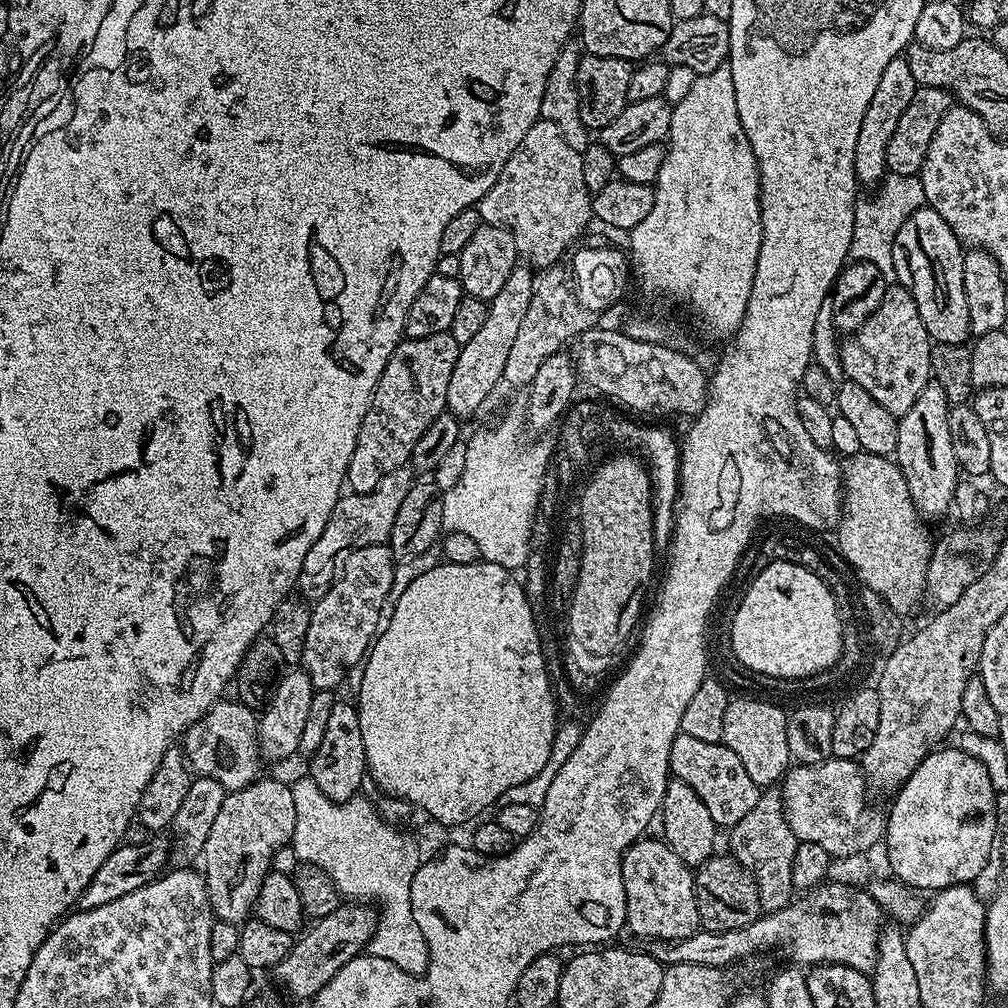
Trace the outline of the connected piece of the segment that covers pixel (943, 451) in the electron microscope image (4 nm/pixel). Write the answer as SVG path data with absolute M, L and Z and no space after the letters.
M930 382L922 394L918 394L914 406L910 406L907 414L898 420L898 446L894 459L906 478L914 506L925 518L940 516L952 508L954 486L962 476L954 458L954 446L950 442L949 407L942 386Z

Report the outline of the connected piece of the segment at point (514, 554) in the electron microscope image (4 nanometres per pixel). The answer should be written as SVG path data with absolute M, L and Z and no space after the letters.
M523 415L508 416L501 424L467 437L466 466L454 488L443 493L442 522L448 532L467 534L474 538L481 557L487 563L509 570L527 565L532 544L532 523L538 520L540 498L545 495L544 479L550 476L550 448L544 444L528 444L529 433Z

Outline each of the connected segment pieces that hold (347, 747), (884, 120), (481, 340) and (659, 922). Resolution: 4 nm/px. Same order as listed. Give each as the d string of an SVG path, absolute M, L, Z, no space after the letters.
M337 702L334 710L330 710L330 718L326 725L326 734L322 734L322 743L310 757L307 775L312 777L314 786L326 794L334 802L350 800L361 791L360 783L366 780L366 761L362 746L362 726L357 705Z
M901 54L890 58L886 70L882 70L878 87L874 89L874 98L870 98L866 114L862 114L862 126L858 130L858 146L854 146L854 170L861 185L876 186L884 179L888 172L886 146L890 142L890 134L894 134L894 126L898 126L898 118L902 118L906 106L910 106L910 98L914 98L917 87L907 55Z
M517 263L516 268L510 270L510 278L506 278L502 290L488 301L486 323L478 329L474 338L470 338L470 342L460 345L458 362L454 362L454 374L450 374L450 386L446 390L447 411L453 412L456 417L472 416L480 407L483 409L487 405L494 386L502 378L502 370L506 370L506 358L510 358L514 337L530 307L533 279L533 269L527 263Z
M663 839L635 840L629 848L625 848L621 858L622 886L626 886L626 928L636 936L644 936L649 940L681 940L690 938L690 934L701 931L698 902L694 894L694 872L686 862L682 862L678 854L674 854L668 843Z

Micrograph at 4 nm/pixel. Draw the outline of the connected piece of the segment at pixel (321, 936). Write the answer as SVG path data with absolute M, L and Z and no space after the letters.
M360 902L341 903L334 914L326 914L315 921L311 925L313 928L309 927L293 943L290 954L286 954L286 958L282 958L282 962L274 969L274 976L284 983L284 988L290 995L297 996L304 1002L311 1001L318 990L322 990L322 986L326 986L326 982L330 982L330 978L334 978L334 974L338 974L338 970L346 966L346 962L367 949L368 939L376 933L377 919L375 907L365 906Z

